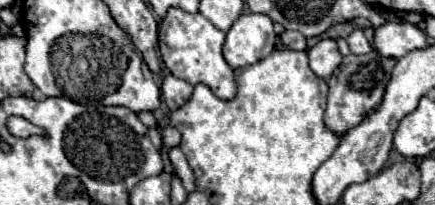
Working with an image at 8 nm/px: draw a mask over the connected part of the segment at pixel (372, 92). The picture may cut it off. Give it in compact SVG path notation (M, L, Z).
M375 51L365 53L365 55L347 55L343 57L343 63L335 69L331 75L329 83L329 97L327 97L327 109L325 109L325 125L331 129L335 135L343 137L349 129L357 127L365 115L375 111L385 95L385 87L391 79L391 71L395 67L397 59L393 57L383 57Z

